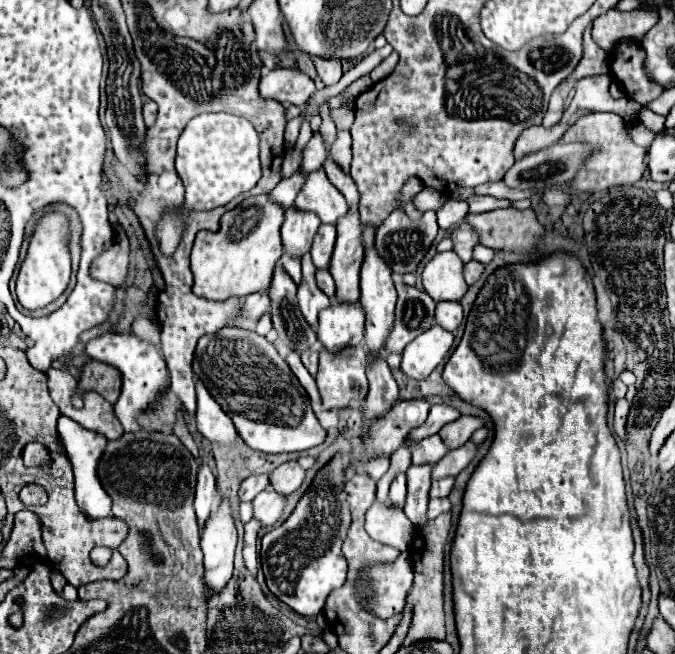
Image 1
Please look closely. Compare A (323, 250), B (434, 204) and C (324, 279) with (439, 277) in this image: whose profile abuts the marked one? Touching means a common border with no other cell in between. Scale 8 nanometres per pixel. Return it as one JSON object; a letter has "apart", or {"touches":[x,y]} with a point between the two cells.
{"A":"apart","B":"apart","C":"apart"}

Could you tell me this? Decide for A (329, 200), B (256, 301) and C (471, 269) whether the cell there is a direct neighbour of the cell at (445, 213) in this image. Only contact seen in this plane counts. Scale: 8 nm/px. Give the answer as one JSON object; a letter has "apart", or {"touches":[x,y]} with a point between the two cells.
{"A":"apart","B":"apart","C":"apart"}

